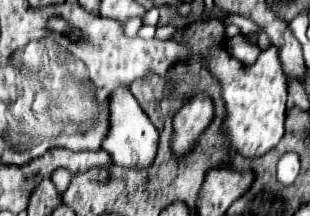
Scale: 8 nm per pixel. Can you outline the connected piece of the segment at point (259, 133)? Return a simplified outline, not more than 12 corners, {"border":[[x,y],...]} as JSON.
{"border":[[212,46],[224,136],[256,158],[284,134],[286,76],[276,46],[240,66]]}

